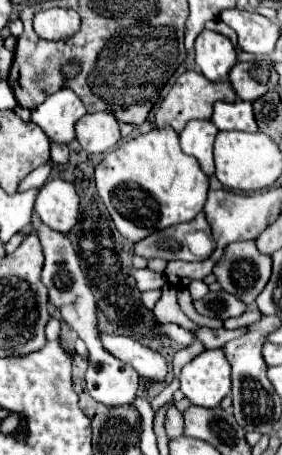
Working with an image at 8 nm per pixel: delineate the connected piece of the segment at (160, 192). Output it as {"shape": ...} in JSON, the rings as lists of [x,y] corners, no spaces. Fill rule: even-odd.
{"shape":[[[171,127],[153,129],[113,149],[95,167],[95,181],[117,231],[131,243],[155,231],[195,219],[209,191],[207,175],[201,171],[195,157],[181,151],[179,135]]]}

